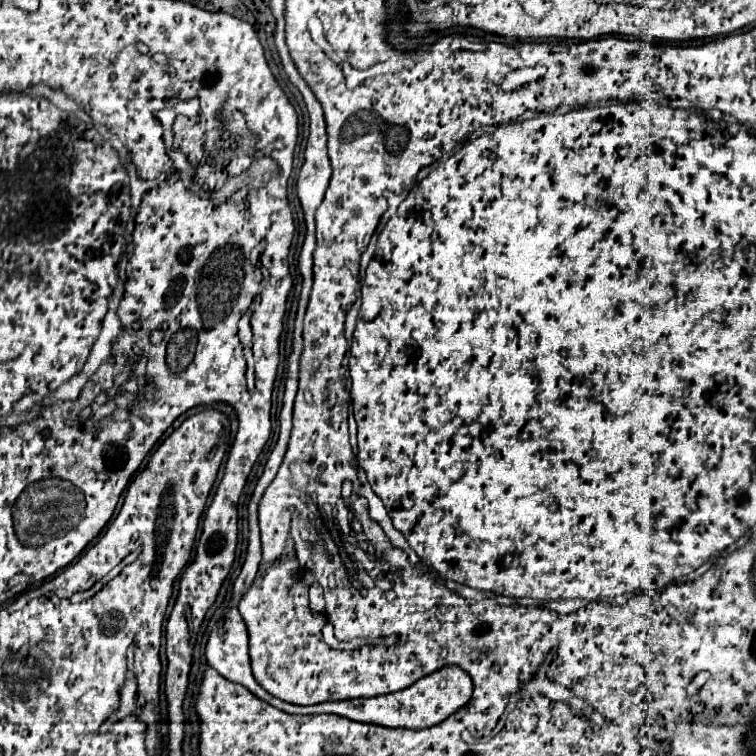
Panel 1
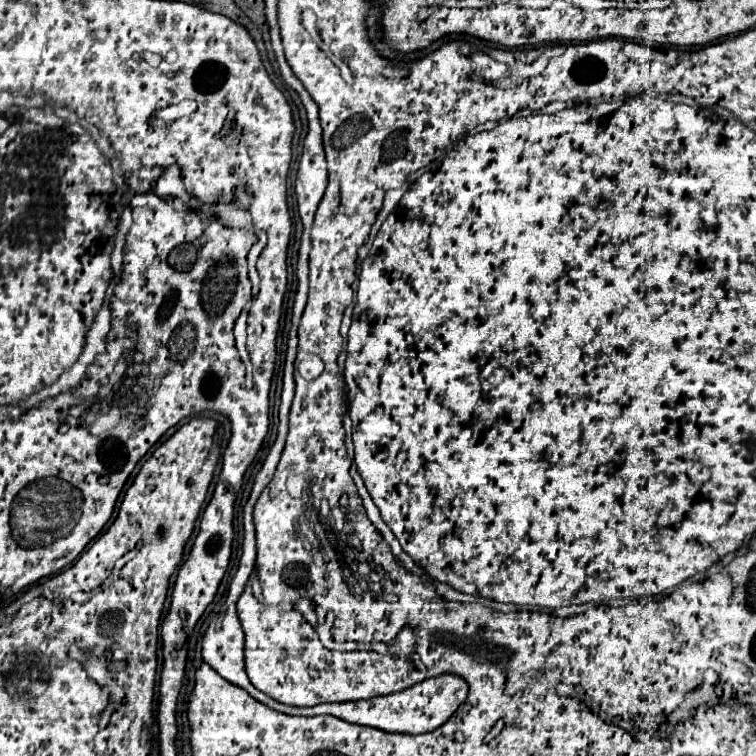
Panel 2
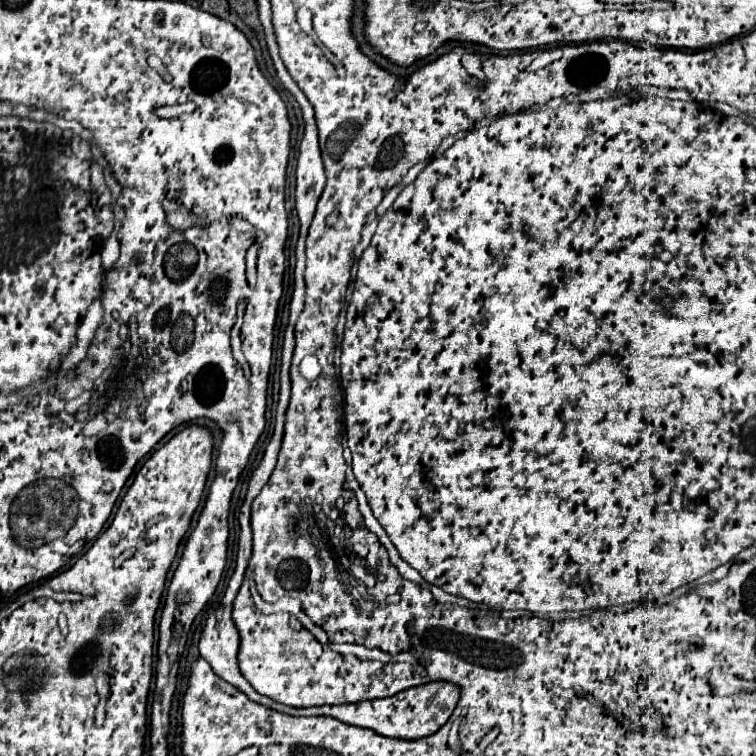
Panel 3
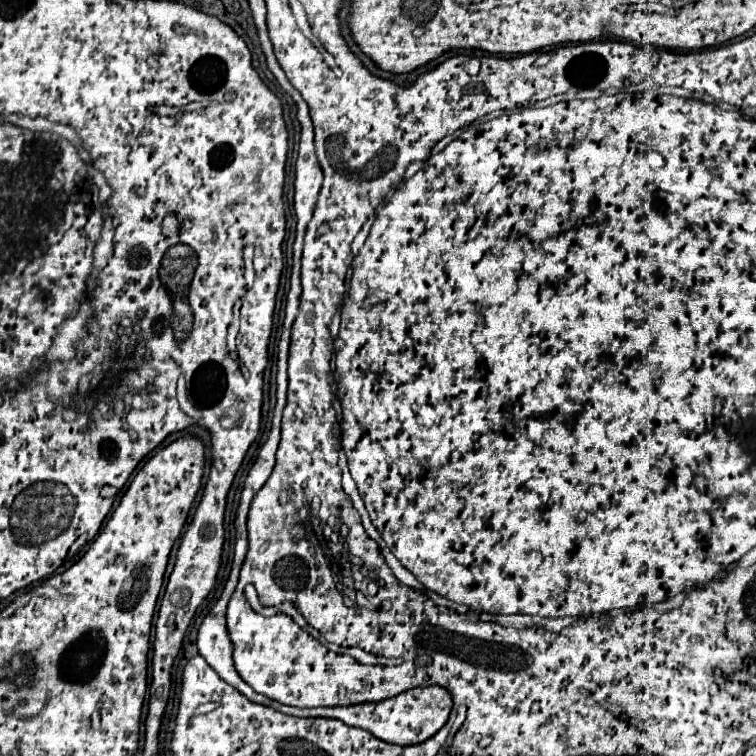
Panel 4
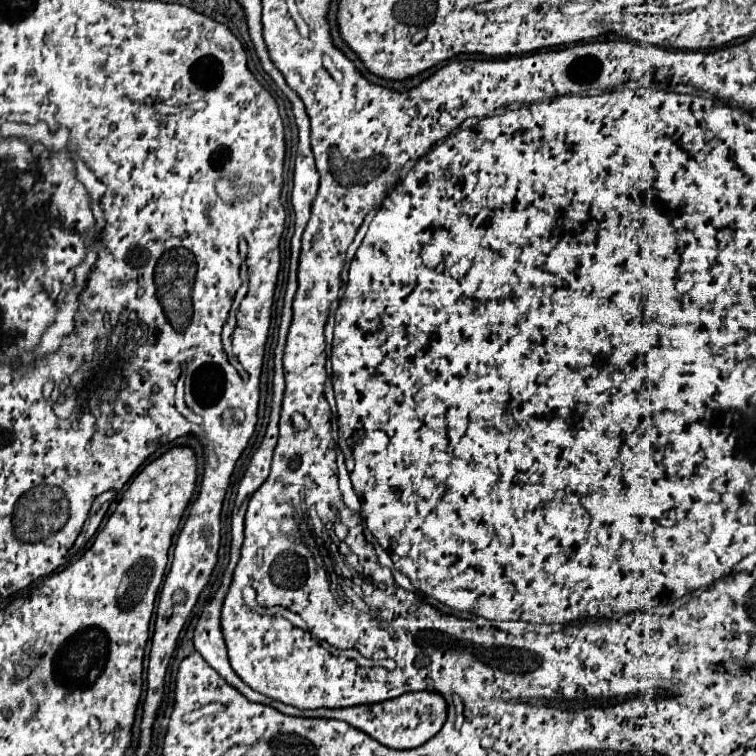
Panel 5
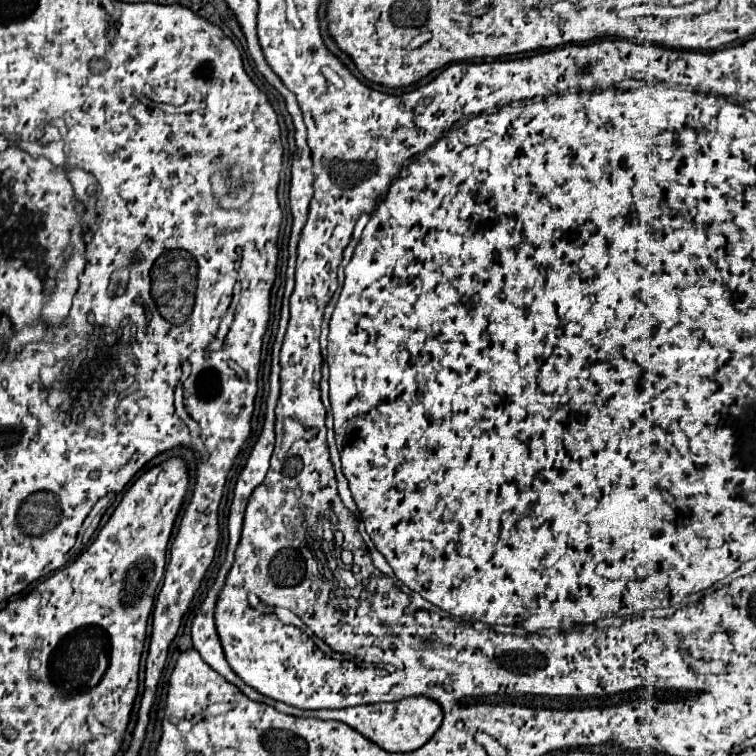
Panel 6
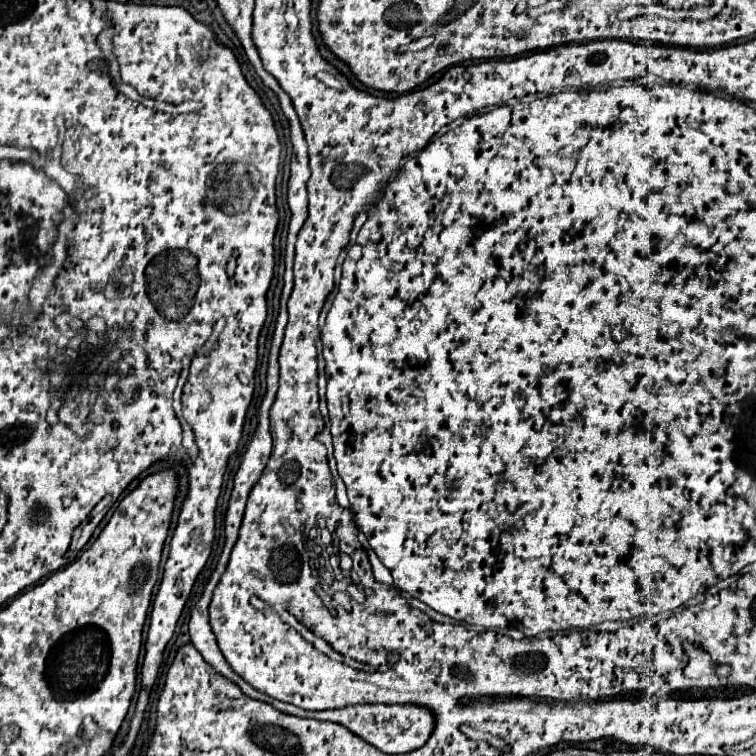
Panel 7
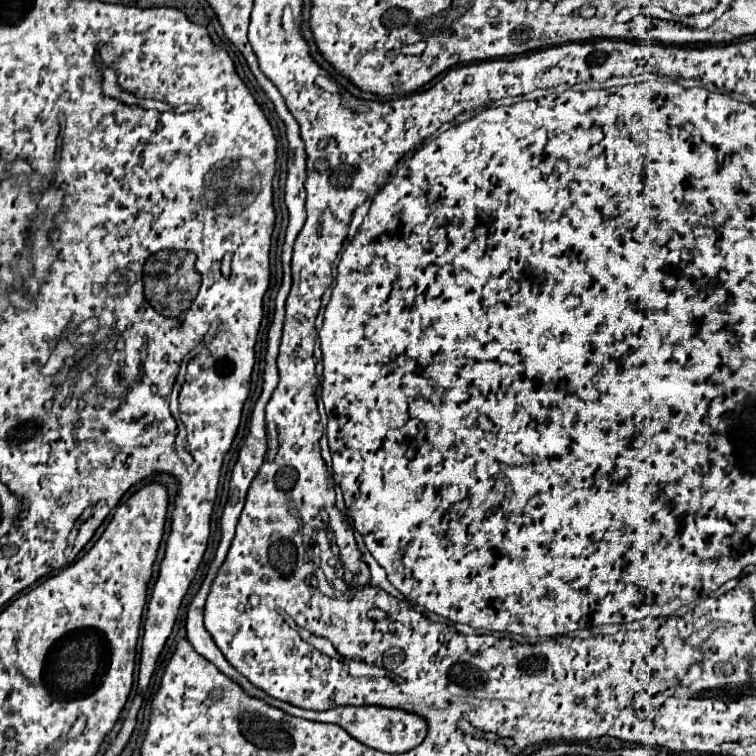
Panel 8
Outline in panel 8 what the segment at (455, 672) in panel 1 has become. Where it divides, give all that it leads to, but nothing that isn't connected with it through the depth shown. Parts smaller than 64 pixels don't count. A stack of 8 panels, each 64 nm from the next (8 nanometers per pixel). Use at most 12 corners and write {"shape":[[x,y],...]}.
{"shape":[[284,702],[284,712],[342,726],[386,754],[416,748],[428,722],[384,706],[336,706],[324,712]]}

